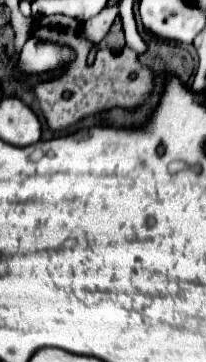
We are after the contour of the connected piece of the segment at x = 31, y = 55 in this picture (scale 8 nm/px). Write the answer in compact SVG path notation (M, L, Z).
M27 39L19 55L19 69L23 73L45 73L63 67L73 59L73 51L53 43L43 43L37 39Z

